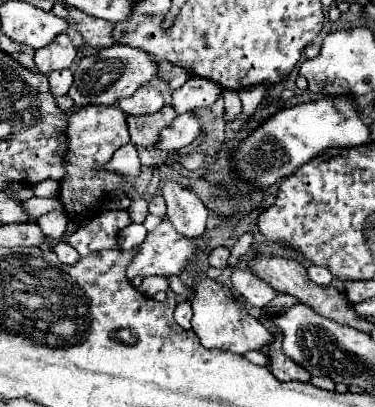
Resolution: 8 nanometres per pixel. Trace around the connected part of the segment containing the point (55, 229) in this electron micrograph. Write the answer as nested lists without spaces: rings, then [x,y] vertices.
[[[56,208],[56,210],[50,210],[46,214],[42,214],[36,224],[40,226],[40,230],[50,236],[50,238],[62,238],[64,236],[64,210]]]

